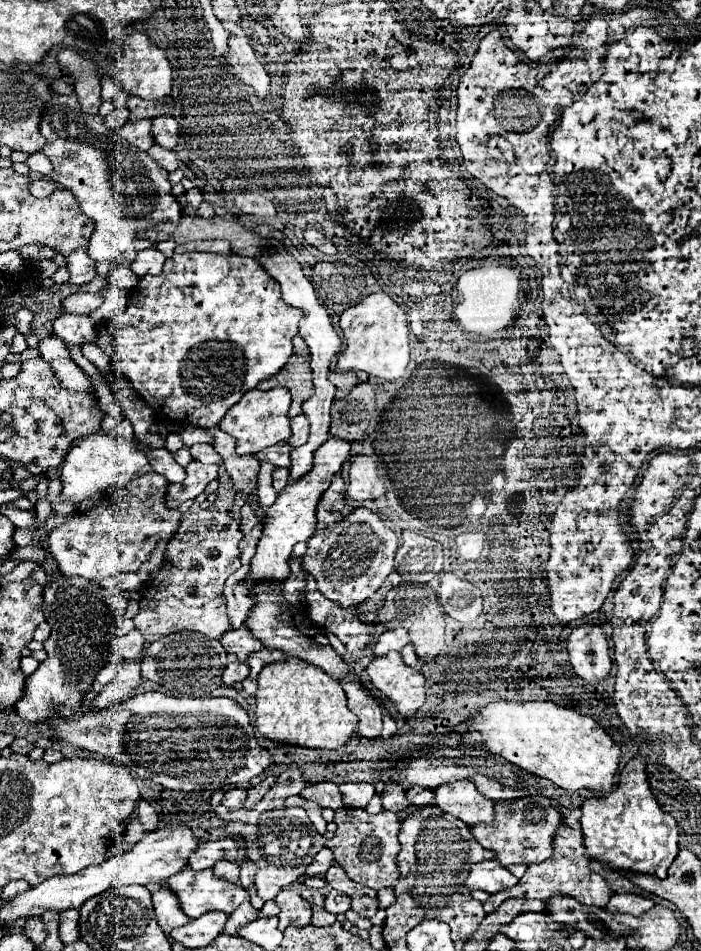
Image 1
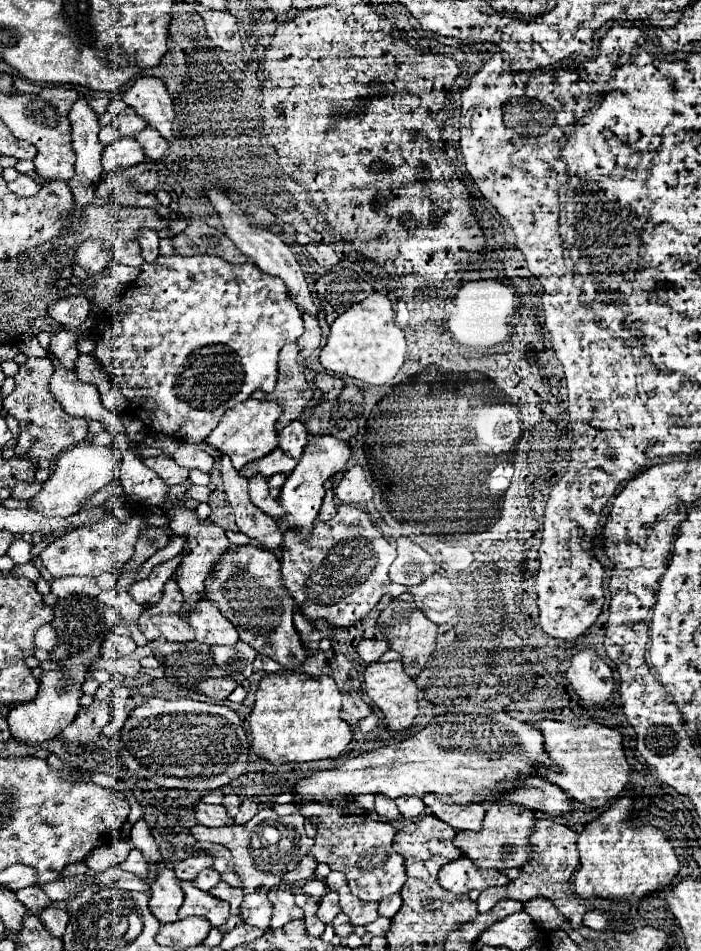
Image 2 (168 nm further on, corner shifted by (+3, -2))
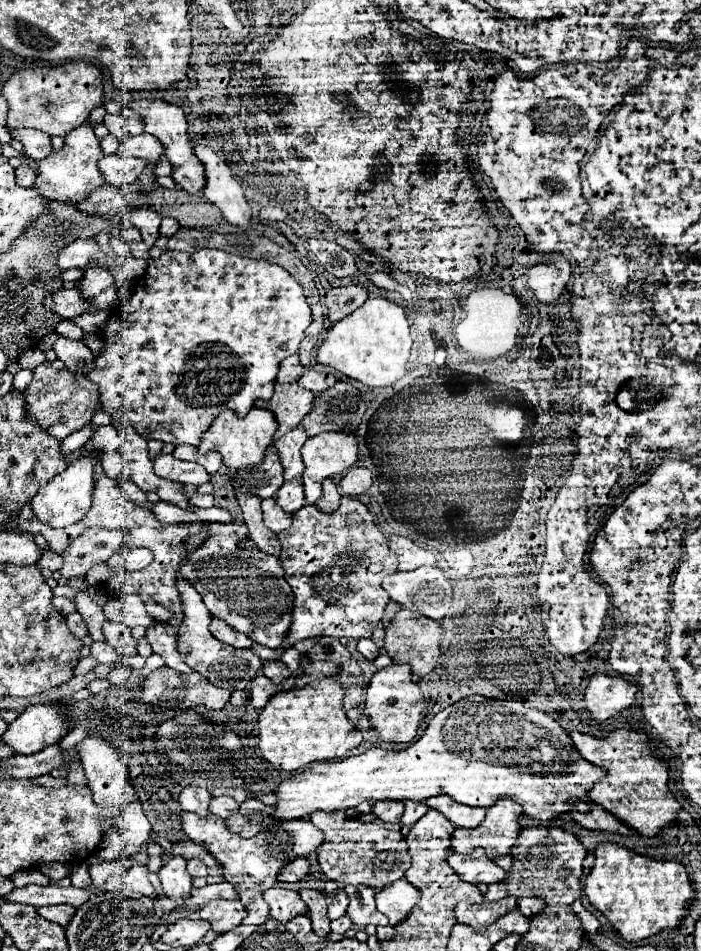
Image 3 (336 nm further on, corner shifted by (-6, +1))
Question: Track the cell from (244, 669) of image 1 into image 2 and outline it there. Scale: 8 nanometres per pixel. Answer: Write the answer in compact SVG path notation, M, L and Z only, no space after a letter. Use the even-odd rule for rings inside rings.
M221 677L221 679L205 679L205 681L197 683L195 687L197 687L199 693L203 693L203 695L215 699L215 701L223 701L233 693L237 683L233 679L223 679Z

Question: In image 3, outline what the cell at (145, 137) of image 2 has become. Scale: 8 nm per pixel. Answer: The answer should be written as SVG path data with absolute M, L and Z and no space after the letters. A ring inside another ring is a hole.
M144 132L134 138L124 140L118 148L118 154L120 156L140 156L148 160L150 164L156 164L158 158L164 154L164 146L160 144L160 140L156 140L156 136Z

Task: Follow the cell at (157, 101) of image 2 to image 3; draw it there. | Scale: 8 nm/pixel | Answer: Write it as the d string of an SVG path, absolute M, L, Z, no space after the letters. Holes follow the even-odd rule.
M136 100L130 102L130 108L136 110L136 114L140 114L146 122L146 132L160 138L164 144L164 154L172 164L172 178L174 182L184 188L190 194L202 194L204 188L204 168L200 164L200 160L194 156L192 152L192 144L188 138L188 124L186 124L186 114L180 106L172 106L170 102L164 100Z

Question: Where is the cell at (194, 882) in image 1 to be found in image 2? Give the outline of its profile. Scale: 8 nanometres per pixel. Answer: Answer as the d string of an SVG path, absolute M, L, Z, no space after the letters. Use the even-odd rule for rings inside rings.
M181 881L181 889L185 891L185 901L179 919L197 915L197 917L205 917L213 927L219 927L227 921L229 905L225 901L215 899L205 891L199 891L191 881Z

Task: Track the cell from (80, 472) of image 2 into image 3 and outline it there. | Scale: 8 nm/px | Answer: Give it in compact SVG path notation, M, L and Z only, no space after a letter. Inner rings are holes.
M84 454L84 456L78 456L72 462L68 462L66 470L62 474L54 476L44 486L40 486L40 490L32 498L30 506L34 510L34 516L54 528L62 528L62 526L70 526L70 524L78 522L88 512L88 508L92 504L96 472L100 470L98 466L100 466L100 456L94 456L94 454Z

